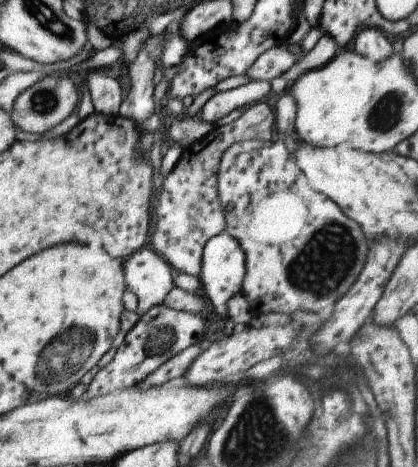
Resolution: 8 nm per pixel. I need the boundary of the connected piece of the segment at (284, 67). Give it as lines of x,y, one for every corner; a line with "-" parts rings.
288,44
274,46
266,50
245,75
250,81
268,81
286,73
294,65
296,57
288,49

